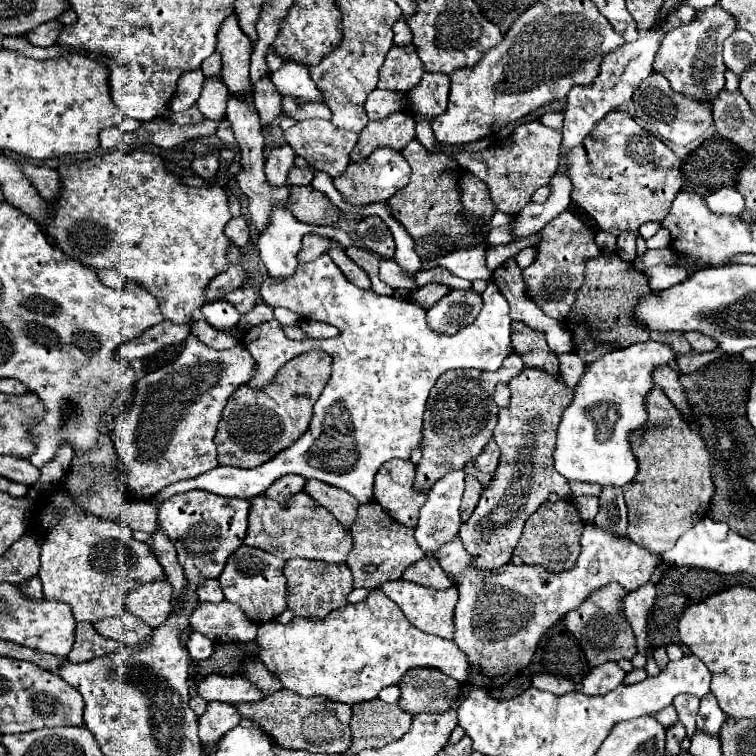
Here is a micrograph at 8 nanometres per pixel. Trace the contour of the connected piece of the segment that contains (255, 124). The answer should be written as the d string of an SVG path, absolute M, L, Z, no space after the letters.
M228 97L226 119L232 123L232 131L234 131L234 137L238 141L238 147L240 147L242 171L236 175L236 181L238 181L238 187L248 195L248 201L250 201L248 209L250 209L250 215L252 215L252 223L262 231L268 225L268 215L270 215L272 207L274 205L282 205L282 207L286 205L290 187L274 187L274 185L268 183L268 179L264 175L264 137L260 133L262 127L260 127L258 111L252 109L250 105L242 103L236 97Z

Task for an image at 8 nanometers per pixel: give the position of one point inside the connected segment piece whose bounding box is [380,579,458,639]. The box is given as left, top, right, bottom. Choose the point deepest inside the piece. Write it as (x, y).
(431, 611)

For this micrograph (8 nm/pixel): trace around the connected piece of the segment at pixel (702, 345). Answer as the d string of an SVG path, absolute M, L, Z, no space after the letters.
M684 333L684 337L688 339L688 343L692 345L692 349L694 351L714 351L718 345L716 345L716 341L714 339L710 339L710 337L706 337L706 335L702 335L702 333Z

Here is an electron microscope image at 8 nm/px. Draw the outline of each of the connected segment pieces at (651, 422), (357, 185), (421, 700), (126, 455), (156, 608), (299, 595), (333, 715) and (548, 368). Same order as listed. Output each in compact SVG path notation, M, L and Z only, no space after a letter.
M658 387L646 399L648 423L632 433L632 451L638 461L634 483L626 483L624 499L628 507L628 537L654 553L674 547L680 535L692 529L708 513L714 483L710 477L710 455L698 431L692 431L682 413Z
M380 147L366 159L350 163L348 169L340 177L334 179L334 187L342 193L346 203L368 205L368 203L388 201L396 191L400 191L408 183L408 179L410 179L410 167L406 159L402 157L402 153L388 147Z
M410 669L398 687L398 705L412 715L444 713L460 693L460 683L438 669Z
M190 335L178 359L162 367L162 377L148 373L136 381L130 409L116 417L112 441L122 463L120 479L138 499L218 467L214 435L220 413L228 397L252 379L252 373L256 373L256 361L244 345L216 351Z
M166 581L138 585L128 595L128 607L144 623L148 623L152 627L158 627L172 613L170 595L172 595L172 587Z
M292 559L292 561L286 561L284 575L288 577L288 609L292 609L298 617L320 619L330 611L348 605L346 597L352 591L352 573L344 563Z
M282 689L276 695L256 703L238 703L236 709L242 717L268 731L272 741L284 749L306 749L314 753L344 753L348 751L352 741L350 731L352 707L330 699L300 697L288 689Z
M512 323L512 347L514 353L524 359L524 367L536 367L548 375L558 373L558 355L550 351L542 331L534 331L524 323Z

